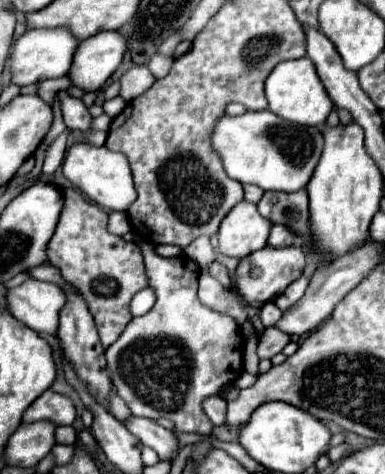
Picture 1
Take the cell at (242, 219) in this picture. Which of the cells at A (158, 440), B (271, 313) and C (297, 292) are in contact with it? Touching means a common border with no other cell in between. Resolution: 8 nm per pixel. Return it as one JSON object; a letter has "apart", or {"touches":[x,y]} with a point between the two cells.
{"A":"apart","B":"apart","C":"apart"}

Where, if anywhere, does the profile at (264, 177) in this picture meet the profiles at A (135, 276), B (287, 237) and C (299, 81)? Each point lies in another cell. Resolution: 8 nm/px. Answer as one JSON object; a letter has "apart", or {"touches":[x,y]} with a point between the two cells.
{"A":"apart","B":"apart","C":{"touches":[291,121]}}

